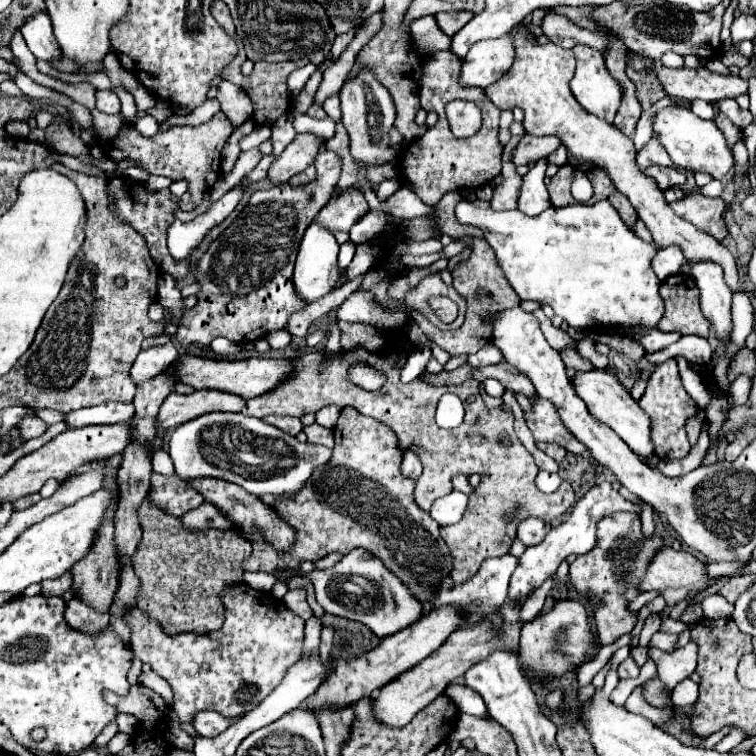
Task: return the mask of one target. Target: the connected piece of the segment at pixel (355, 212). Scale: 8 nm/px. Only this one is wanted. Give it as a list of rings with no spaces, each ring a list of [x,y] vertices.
[[[368,180],[356,182],[352,188],[348,188],[348,192],[330,200],[316,216],[316,222],[326,226],[334,234],[338,244],[344,244],[348,240],[350,226],[370,210],[364,198],[366,188],[370,188]]]

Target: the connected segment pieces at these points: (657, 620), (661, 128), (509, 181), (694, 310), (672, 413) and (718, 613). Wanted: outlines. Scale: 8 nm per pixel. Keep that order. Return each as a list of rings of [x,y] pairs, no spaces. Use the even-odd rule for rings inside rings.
[[[651,614],[645,621],[644,627],[639,638],[639,646],[648,646],[653,634],[658,632],[661,627],[662,616],[660,614]]]
[[[668,106],[654,116],[652,130],[656,134],[656,140],[666,148],[670,160],[676,166],[680,166],[684,170],[692,170],[694,174],[708,172],[722,184],[726,184],[726,182],[730,182],[730,178],[734,178],[732,152],[726,146],[724,134],[718,130],[714,120],[702,120],[690,108]]]
[[[524,131],[520,136],[512,136],[512,140],[504,146],[504,158],[502,158],[504,182],[502,182],[500,188],[494,190],[494,198],[490,202],[492,210],[512,210],[512,208],[516,208],[516,198],[518,198],[522,178],[516,174],[516,166],[514,166],[510,154],[514,152],[514,144],[520,142],[520,138],[525,134]]]
[[[674,274],[660,286],[662,298],[666,300],[666,316],[662,318],[662,332],[680,332],[682,336],[694,334],[708,338],[710,320],[702,314],[698,302],[698,288],[692,276]]]
[[[674,358],[666,360],[664,364],[658,364],[656,370],[652,372],[646,392],[640,398],[640,408],[650,416],[652,426],[650,426],[650,436],[652,436],[652,444],[654,444],[654,452],[658,458],[662,460],[676,460],[676,458],[684,458],[690,452],[690,444],[688,444],[688,436],[686,436],[686,418],[696,414],[694,402],[690,400],[690,396],[686,394],[686,390],[682,388],[680,382],[680,374],[678,374],[678,364]]]
[[[712,594],[712,596],[706,596],[704,602],[702,602],[702,612],[704,612],[704,618],[708,620],[716,620],[716,618],[730,618],[732,612],[734,612],[734,604],[728,602],[724,596],[720,594]]]

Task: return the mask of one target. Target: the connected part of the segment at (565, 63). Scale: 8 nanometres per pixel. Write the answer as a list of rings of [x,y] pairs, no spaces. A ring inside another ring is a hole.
[[[516,38],[516,60],[512,68],[492,86],[488,86],[484,92],[486,96],[498,106],[498,108],[514,108],[520,106],[524,110],[524,128],[532,136],[560,136],[562,144],[568,148],[568,152],[586,164],[596,164],[598,168],[606,170],[614,186],[630,200],[630,204],[636,208],[638,216],[650,230],[652,238],[666,248],[668,244],[678,244],[684,252],[684,256],[694,264],[698,260],[714,260],[722,264],[726,284],[730,284],[730,290],[738,290],[738,270],[736,260],[730,254],[728,248],[724,248],[714,236],[706,232],[698,232],[690,222],[676,216],[670,208],[670,204],[664,198],[664,192],[658,188],[656,180],[650,178],[640,170],[636,164],[636,148],[632,140],[622,134],[612,122],[600,120],[598,116],[592,116],[586,112],[578,100],[570,94],[570,80],[574,76],[576,58],[572,50],[554,46],[554,44],[534,44],[526,38]]]

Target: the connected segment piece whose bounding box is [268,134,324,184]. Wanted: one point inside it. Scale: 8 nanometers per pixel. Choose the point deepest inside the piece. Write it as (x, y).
(302, 152)

